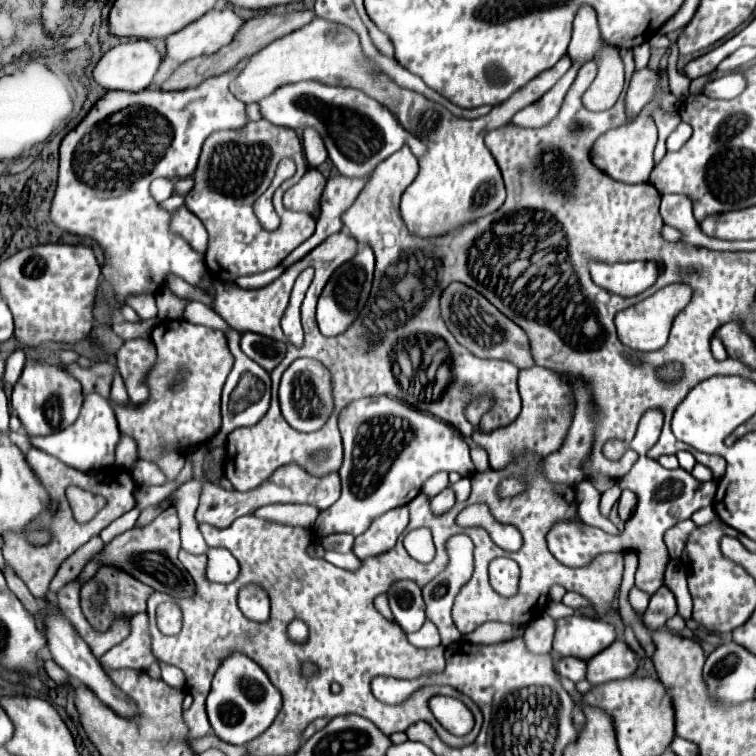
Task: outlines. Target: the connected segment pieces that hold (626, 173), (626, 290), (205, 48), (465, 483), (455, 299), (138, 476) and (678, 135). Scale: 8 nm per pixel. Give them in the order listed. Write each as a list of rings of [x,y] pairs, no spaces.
[[[656,98],[656,100],[652,100],[652,104],[648,104],[648,108],[644,108],[644,112],[640,112],[636,116],[636,120],[628,122],[624,128],[608,130],[604,136],[600,136],[590,148],[592,164],[596,164],[596,168],[600,168],[608,176],[612,176],[614,180],[620,180],[624,184],[648,182],[648,176],[654,168],[652,152],[656,146],[656,124],[654,124],[652,112],[658,108],[660,108],[660,104]]]
[[[642,260],[620,262],[614,266],[602,264],[602,262],[592,262],[590,274],[598,286],[606,288],[608,292],[630,298],[630,296],[644,292],[658,280],[660,266],[656,262],[642,262]]]
[[[226,6],[224,10],[210,10],[200,20],[166,38],[166,56],[182,64],[196,56],[214,54],[232,42],[242,24],[244,20],[236,16],[232,6]]]
[[[462,478],[456,484],[450,484],[450,488],[456,492],[456,500],[464,502],[470,496],[470,478]]]
[[[450,284],[442,296],[440,296],[440,312],[446,322],[446,328],[452,332],[452,336],[468,348],[474,356],[480,358],[494,358],[494,360],[508,360],[510,364],[516,364],[516,368],[530,368],[534,366],[530,344],[522,328],[508,320],[496,306],[492,306],[480,292],[466,284]]]
[[[138,460],[131,469],[131,475],[137,485],[163,485],[168,482],[166,474],[152,462]]]
[[[678,124],[678,128],[668,136],[666,140],[666,150],[668,152],[674,152],[674,150],[680,150],[680,146],[684,146],[684,142],[692,136],[692,128],[690,124]]]

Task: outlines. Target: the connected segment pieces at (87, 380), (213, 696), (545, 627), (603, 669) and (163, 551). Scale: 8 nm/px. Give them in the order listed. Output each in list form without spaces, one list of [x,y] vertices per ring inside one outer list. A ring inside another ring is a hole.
[[[94,362],[88,368],[82,368],[78,364],[60,364],[62,368],[68,368],[76,380],[80,380],[84,394],[110,394],[110,384],[112,384],[112,364],[106,362]]]
[[[230,652],[222,660],[212,680],[212,690],[206,698],[208,722],[220,740],[244,746],[246,742],[260,736],[260,732],[264,732],[274,722],[280,708],[282,708],[280,690],[270,682],[266,672],[254,660],[250,660],[242,652]]]
[[[542,614],[534,622],[528,624],[524,632],[524,644],[534,654],[548,654],[552,652],[552,636],[554,636],[554,620],[548,614]]]
[[[616,640],[606,648],[606,652],[598,652],[596,656],[592,656],[586,666],[586,680],[592,686],[598,686],[610,680],[630,678],[636,670],[636,656],[626,642]]]
[[[168,508],[160,512],[150,524],[136,526],[120,536],[116,536],[104,550],[98,554],[102,564],[110,564],[116,568],[126,570],[128,574],[136,576],[140,582],[152,586],[158,592],[172,594],[174,598],[188,598],[194,594],[194,582],[190,580],[188,572],[178,562],[180,550],[180,520],[176,508]]]

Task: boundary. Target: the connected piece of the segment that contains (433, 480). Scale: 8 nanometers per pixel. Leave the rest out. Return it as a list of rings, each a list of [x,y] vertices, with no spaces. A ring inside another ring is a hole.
[[[438,472],[436,476],[430,476],[430,478],[424,482],[422,492],[432,498],[432,496],[436,496],[438,492],[442,492],[446,486],[448,486],[448,474],[446,474],[446,472]]]

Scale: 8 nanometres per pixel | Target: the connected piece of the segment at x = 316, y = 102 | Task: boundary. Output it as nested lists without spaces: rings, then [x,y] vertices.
[[[314,80],[284,84],[276,88],[272,96],[260,100],[258,106],[262,118],[276,126],[286,126],[292,130],[302,130],[308,126],[316,128],[324,138],[330,160],[334,162],[336,170],[346,178],[362,178],[370,174],[382,160],[400,150],[404,144],[408,144],[418,158],[426,154],[424,144],[410,132],[406,132],[396,116],[388,108],[384,108],[384,104],[354,88],[324,86]]]

